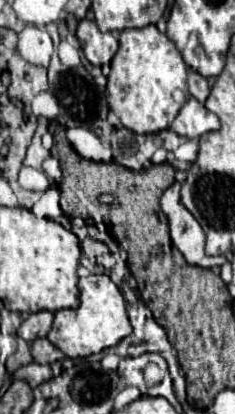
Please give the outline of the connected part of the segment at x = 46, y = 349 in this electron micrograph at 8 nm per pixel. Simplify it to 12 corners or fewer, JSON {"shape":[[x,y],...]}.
{"shape":[[36,339],[30,349],[36,363],[54,363],[64,353],[48,339]]}

